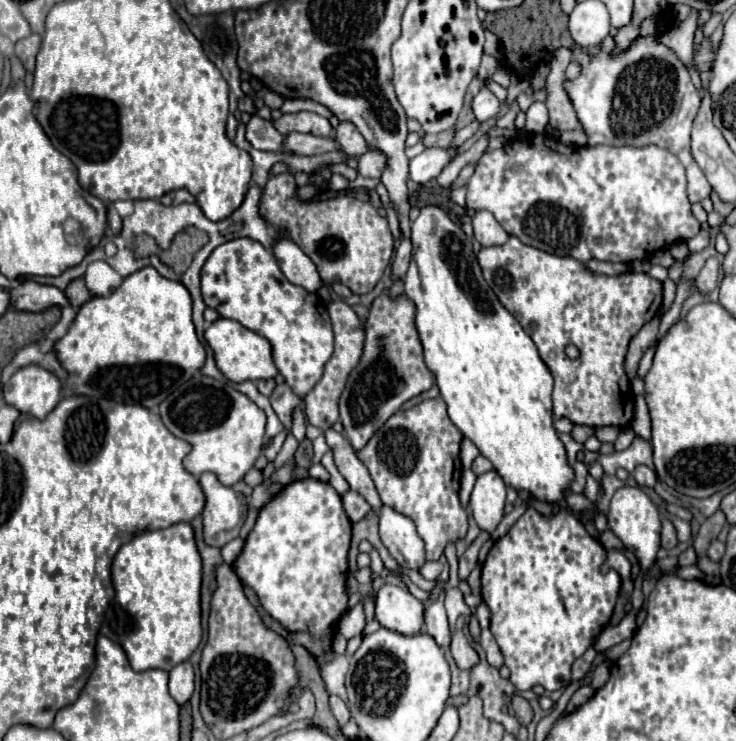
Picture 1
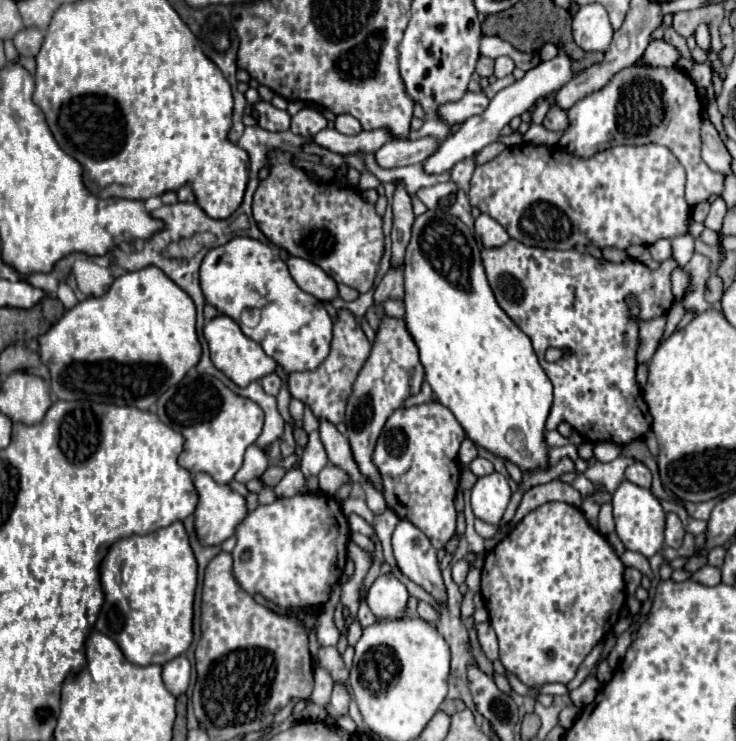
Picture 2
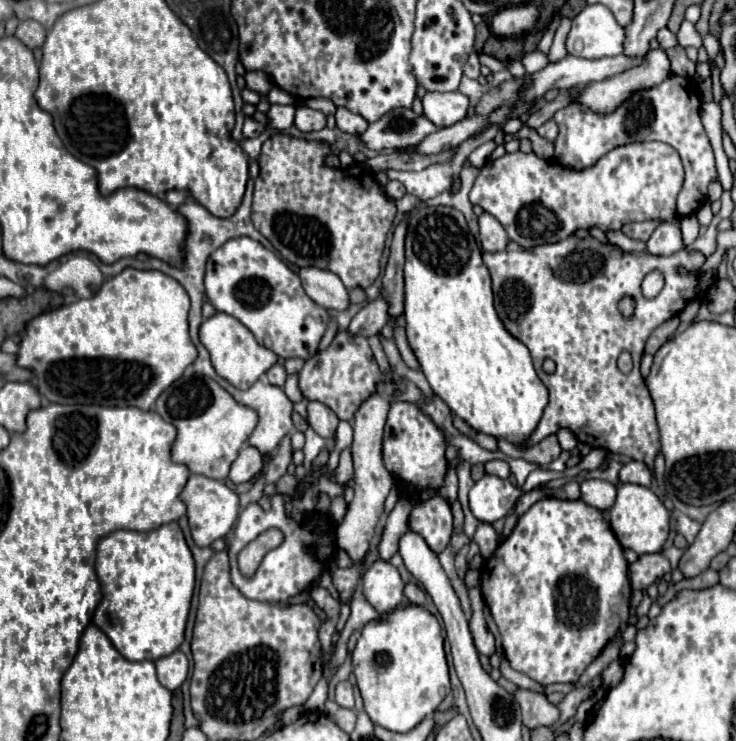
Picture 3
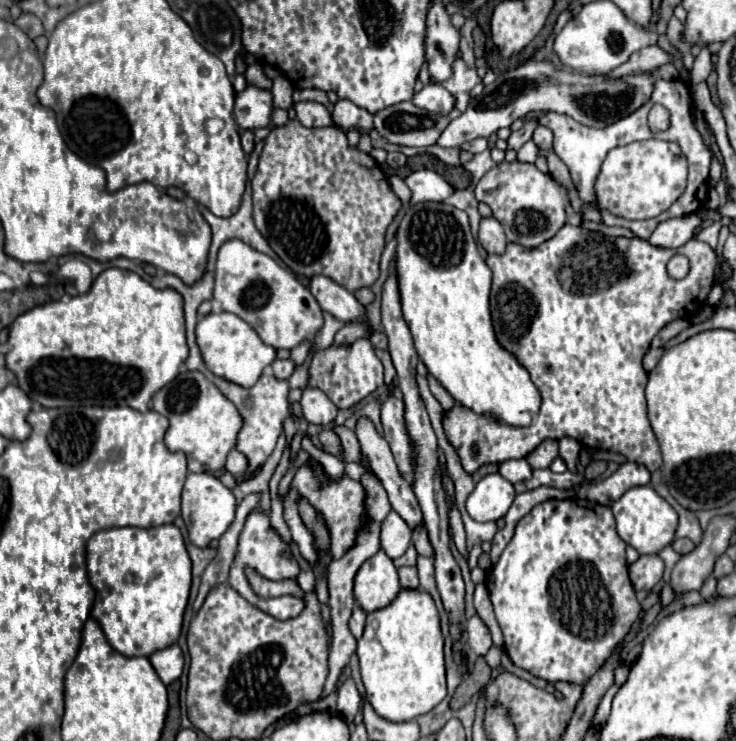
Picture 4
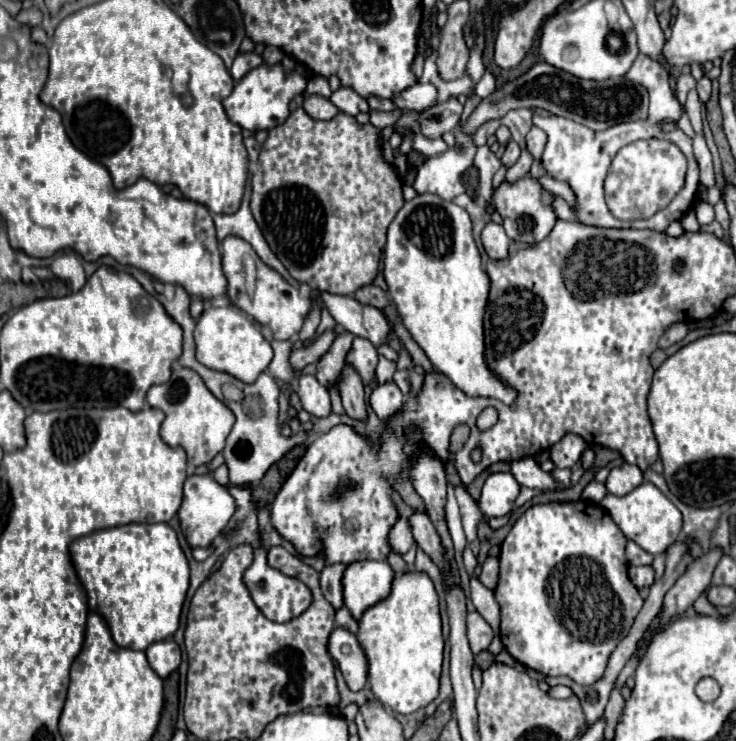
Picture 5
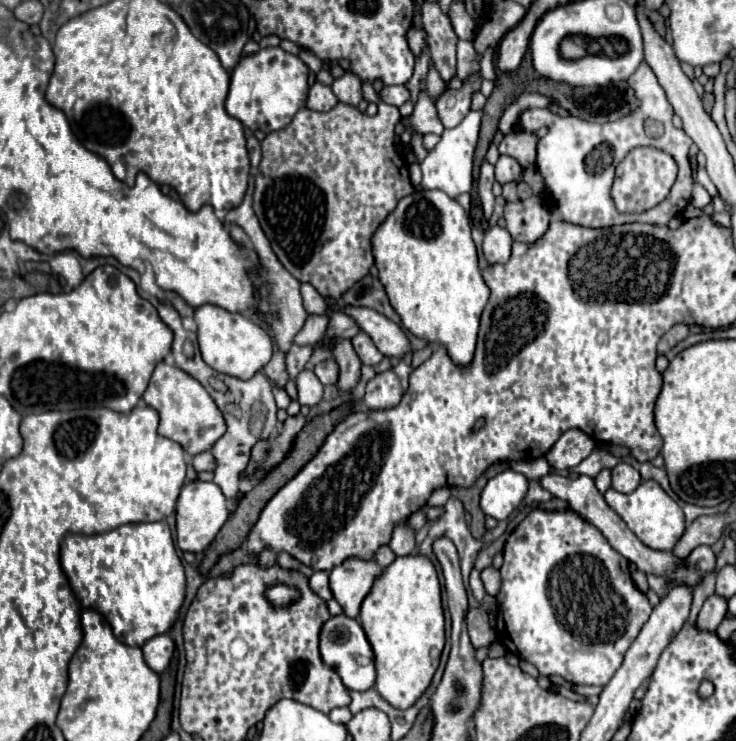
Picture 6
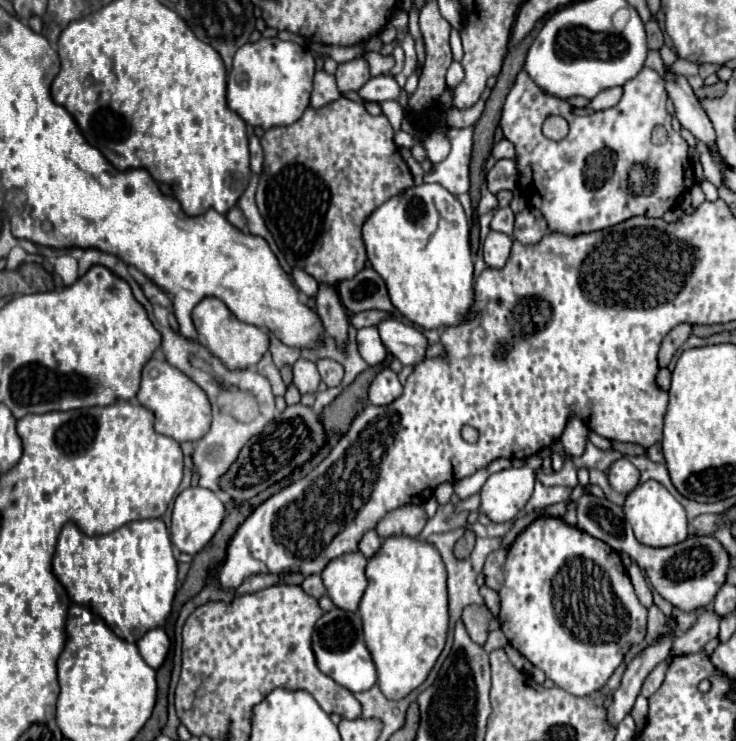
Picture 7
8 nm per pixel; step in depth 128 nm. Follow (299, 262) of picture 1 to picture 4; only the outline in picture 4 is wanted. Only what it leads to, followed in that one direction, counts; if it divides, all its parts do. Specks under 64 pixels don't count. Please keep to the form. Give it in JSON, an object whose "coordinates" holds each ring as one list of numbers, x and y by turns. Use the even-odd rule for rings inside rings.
{"coordinates":[[314,276,310,280,310,292,318,300,324,312,330,312,340,322,356,322,366,320,366,308,340,284,332,282,326,276]]}

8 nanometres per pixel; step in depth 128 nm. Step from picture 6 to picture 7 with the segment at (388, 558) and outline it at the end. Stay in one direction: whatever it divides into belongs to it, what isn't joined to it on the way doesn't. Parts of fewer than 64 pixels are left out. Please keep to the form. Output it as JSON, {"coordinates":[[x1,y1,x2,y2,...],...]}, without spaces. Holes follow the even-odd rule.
{"coordinates":[[376,530,366,532,366,534,362,536,360,544,358,544,358,550,360,550,366,558,372,558,372,556,378,552,378,548,380,548,380,538,378,538]]}

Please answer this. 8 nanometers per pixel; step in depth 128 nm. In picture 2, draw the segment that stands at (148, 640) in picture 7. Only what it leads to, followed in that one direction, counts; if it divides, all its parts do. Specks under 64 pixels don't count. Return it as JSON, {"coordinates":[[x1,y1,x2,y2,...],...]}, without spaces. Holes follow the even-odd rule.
{"coordinates":[[182,654,182,656,176,656,174,660,170,660,168,664,164,664,162,676,164,676,166,688,174,696,184,694,188,684,190,684,190,662,188,662,188,658]]}

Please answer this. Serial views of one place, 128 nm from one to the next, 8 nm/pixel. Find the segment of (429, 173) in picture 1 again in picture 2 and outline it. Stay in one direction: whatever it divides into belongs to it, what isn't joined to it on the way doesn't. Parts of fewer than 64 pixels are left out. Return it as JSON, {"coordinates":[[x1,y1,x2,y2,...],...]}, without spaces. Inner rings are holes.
{"coordinates":[[558,54,558,56,552,58,552,60,540,62,536,68,528,70,522,80,516,80,516,82,510,84,508,88,500,90,500,92,492,98,492,102,488,104,488,108,486,108,482,114,468,118,458,132,454,132,450,138,446,138,446,140,440,144,438,152,424,160,424,170,430,172,430,174,440,174,440,172,444,172,444,170,450,170,456,162,460,162,460,160,464,160,464,158,468,158,468,156,478,154,484,146,488,146,488,144,492,144,492,142,498,140,500,130,502,130,514,116,520,116,522,112,526,112,530,106,534,106,534,102,536,102,538,98,546,98,548,94,560,90,560,88,562,88,564,84,568,84,574,76,576,76,576,72,574,72,574,68,572,68,572,58,570,58,568,54]]}

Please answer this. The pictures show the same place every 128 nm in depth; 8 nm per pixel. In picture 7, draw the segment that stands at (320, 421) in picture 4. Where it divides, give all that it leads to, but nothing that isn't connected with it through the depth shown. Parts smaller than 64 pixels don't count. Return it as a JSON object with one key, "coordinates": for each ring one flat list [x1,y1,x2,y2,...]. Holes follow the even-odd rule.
{"coordinates":[[298,358,296,364,292,366,294,370,294,384,300,390,300,394,308,394,308,392,316,392,318,384,320,384,320,374,316,370,316,364,312,360,306,358]]}

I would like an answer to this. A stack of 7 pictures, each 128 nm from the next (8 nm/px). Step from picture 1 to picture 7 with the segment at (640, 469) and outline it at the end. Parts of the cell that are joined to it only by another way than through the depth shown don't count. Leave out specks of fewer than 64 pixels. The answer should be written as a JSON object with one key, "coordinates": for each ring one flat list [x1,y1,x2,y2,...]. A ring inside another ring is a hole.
{"coordinates":[[620,458,620,460,614,460,614,462,610,464,610,468,606,470,606,478,608,478,610,486,612,486,616,492,628,494,628,492,632,492,632,490,638,486,640,472,638,472,638,468,636,468,630,460]]}

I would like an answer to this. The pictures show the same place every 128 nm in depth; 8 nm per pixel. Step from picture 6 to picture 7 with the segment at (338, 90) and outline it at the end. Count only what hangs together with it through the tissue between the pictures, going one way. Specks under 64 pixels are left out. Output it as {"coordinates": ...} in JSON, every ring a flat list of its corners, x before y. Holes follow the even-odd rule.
{"coordinates":[[364,56,338,64,336,70,336,80,338,80,338,90,340,92,348,92,348,90,360,90,368,78,372,78,370,74,370,66,366,62]]}

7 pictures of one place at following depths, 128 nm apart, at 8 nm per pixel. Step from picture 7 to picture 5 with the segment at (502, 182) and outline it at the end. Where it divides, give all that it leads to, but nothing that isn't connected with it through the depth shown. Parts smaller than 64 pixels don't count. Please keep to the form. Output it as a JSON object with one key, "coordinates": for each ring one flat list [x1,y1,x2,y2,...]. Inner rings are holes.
{"coordinates":[[510,140,508,146,506,146,506,152,504,152,504,156,502,156,500,160,502,160,502,164,504,164,506,168,510,168,510,166,518,160,518,156,520,156,520,146,516,146,516,142]]}

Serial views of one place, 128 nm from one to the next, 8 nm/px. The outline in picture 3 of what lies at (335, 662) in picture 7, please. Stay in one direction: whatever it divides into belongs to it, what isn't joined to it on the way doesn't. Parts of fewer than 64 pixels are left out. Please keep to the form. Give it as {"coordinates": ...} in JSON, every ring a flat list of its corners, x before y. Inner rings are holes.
{"coordinates":[[349,680,340,681,336,686,336,694,334,694,336,704,340,704,342,708,354,708,354,690]]}

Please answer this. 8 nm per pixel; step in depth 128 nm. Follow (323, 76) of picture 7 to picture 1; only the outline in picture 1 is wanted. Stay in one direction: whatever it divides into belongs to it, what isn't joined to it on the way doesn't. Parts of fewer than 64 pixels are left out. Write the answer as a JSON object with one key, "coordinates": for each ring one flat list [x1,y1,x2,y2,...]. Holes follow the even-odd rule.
{"coordinates":[[296,112,296,114,284,114,274,122,274,126,282,134,290,132,310,132,314,136,328,136,332,126,326,118,314,114,314,112]]}

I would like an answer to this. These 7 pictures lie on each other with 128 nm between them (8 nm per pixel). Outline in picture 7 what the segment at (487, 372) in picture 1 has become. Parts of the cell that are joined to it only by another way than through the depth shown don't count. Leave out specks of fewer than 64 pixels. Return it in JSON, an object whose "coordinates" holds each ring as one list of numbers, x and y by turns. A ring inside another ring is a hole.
{"coordinates":[[420,184,388,198,362,226,368,260,384,278,396,310,424,330,460,324,474,302,468,219,458,202,440,184]]}

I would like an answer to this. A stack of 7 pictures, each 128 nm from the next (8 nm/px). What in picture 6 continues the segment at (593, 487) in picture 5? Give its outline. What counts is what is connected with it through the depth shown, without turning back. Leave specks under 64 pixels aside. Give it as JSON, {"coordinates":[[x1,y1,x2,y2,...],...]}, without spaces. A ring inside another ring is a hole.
{"coordinates":[[603,469,594,479,596,487,601,494,611,487,611,470]]}

